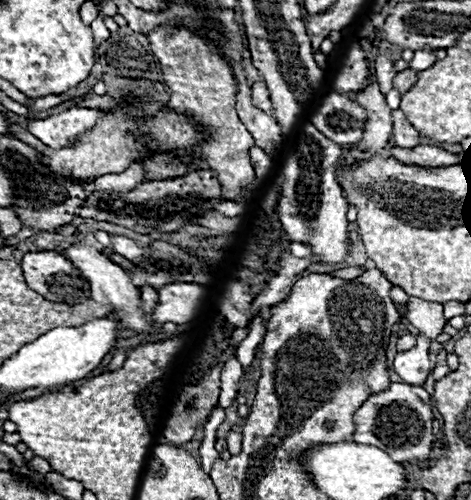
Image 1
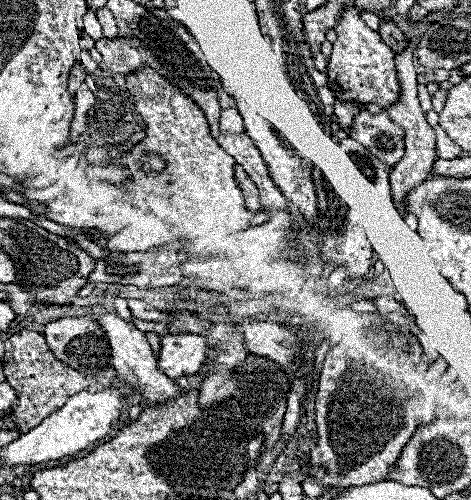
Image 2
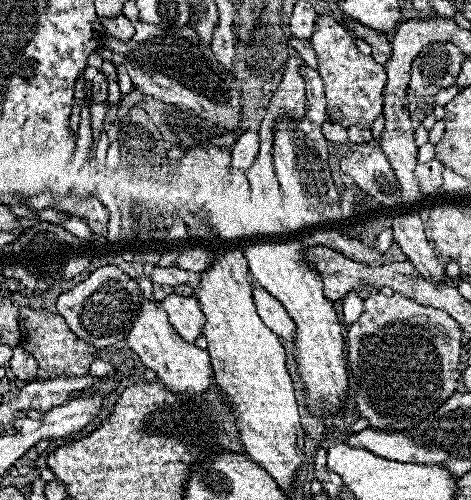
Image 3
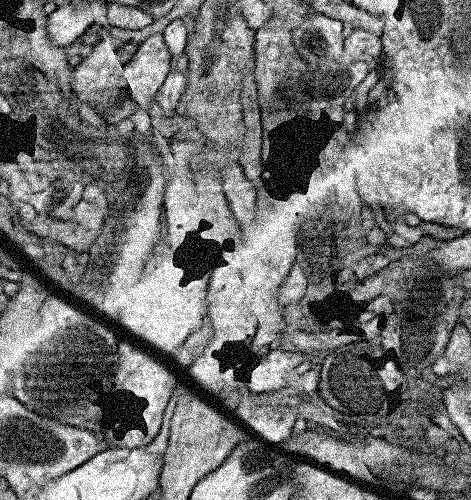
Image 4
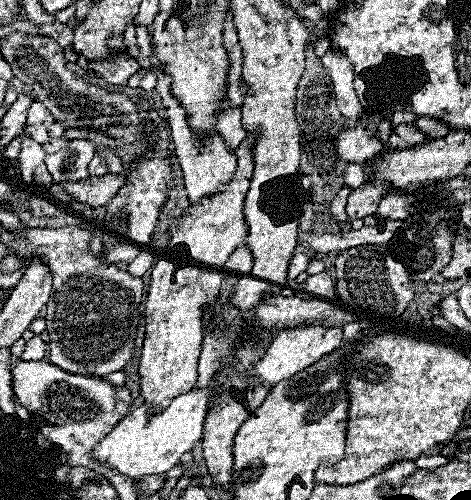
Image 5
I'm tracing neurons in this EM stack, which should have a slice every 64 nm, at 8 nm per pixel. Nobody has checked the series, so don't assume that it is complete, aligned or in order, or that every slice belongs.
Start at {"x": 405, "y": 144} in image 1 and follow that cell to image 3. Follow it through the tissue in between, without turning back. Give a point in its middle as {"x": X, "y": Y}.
{"x": 430, "y": 177}

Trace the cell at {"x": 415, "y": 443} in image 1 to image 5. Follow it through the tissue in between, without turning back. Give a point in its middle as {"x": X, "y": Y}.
{"x": 74, "y": 412}

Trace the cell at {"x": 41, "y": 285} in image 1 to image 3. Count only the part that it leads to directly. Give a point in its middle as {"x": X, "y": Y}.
{"x": 105, "y": 309}

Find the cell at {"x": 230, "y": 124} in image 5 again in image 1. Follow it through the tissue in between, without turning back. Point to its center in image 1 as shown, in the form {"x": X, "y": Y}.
{"x": 260, "y": 94}

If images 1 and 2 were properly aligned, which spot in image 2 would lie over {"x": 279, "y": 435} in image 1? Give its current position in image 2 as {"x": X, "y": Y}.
{"x": 337, "y": 486}

